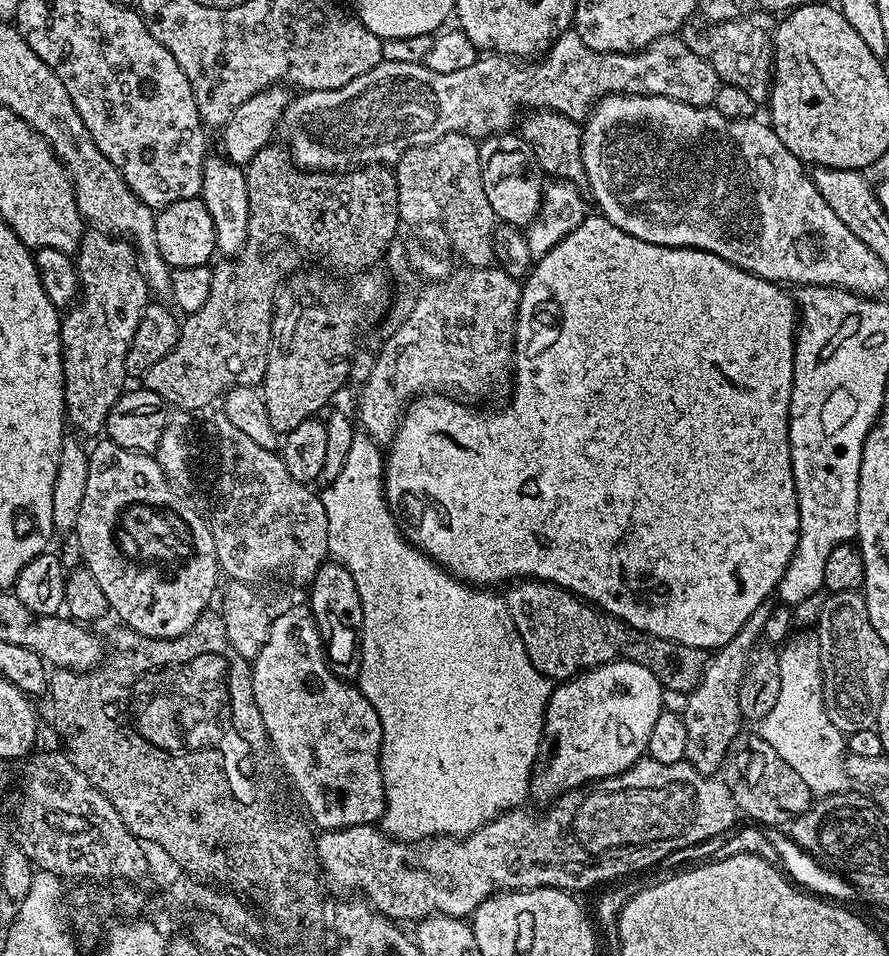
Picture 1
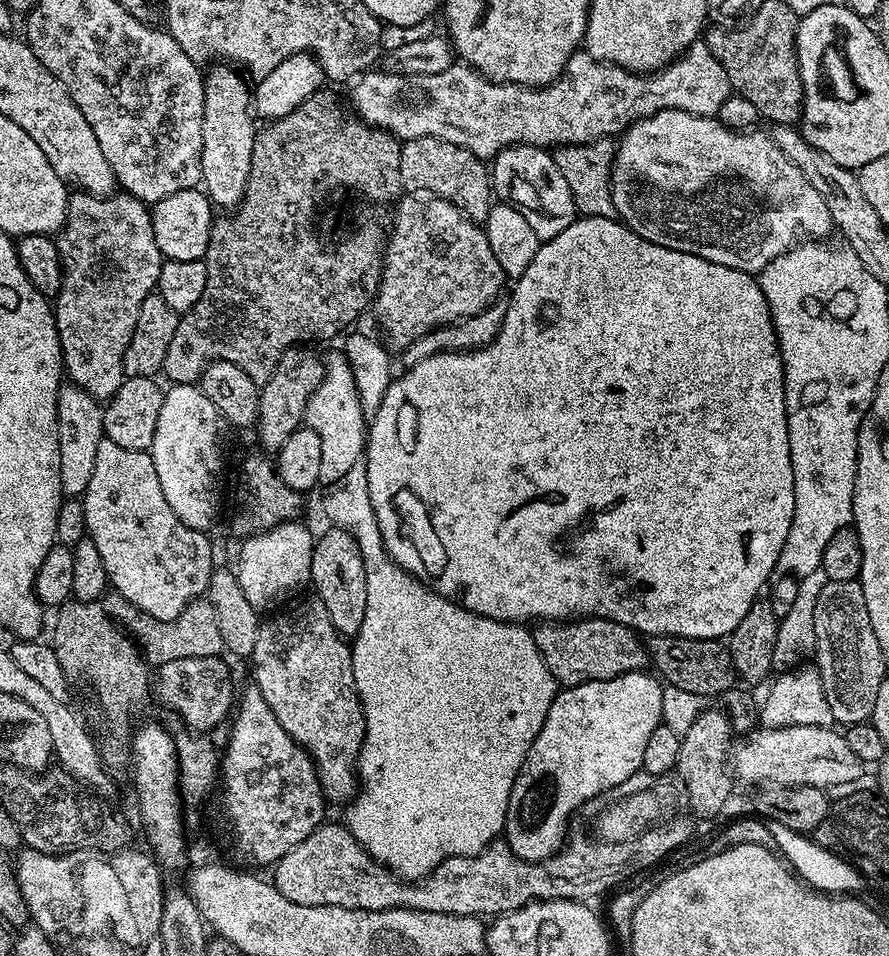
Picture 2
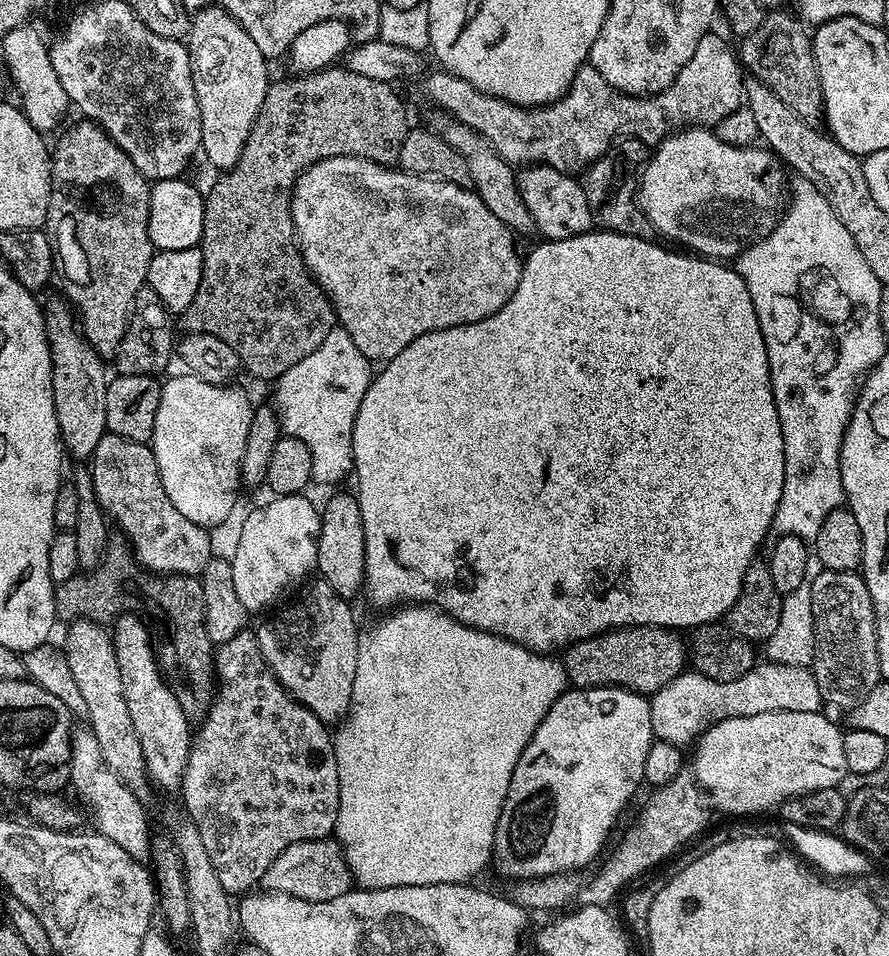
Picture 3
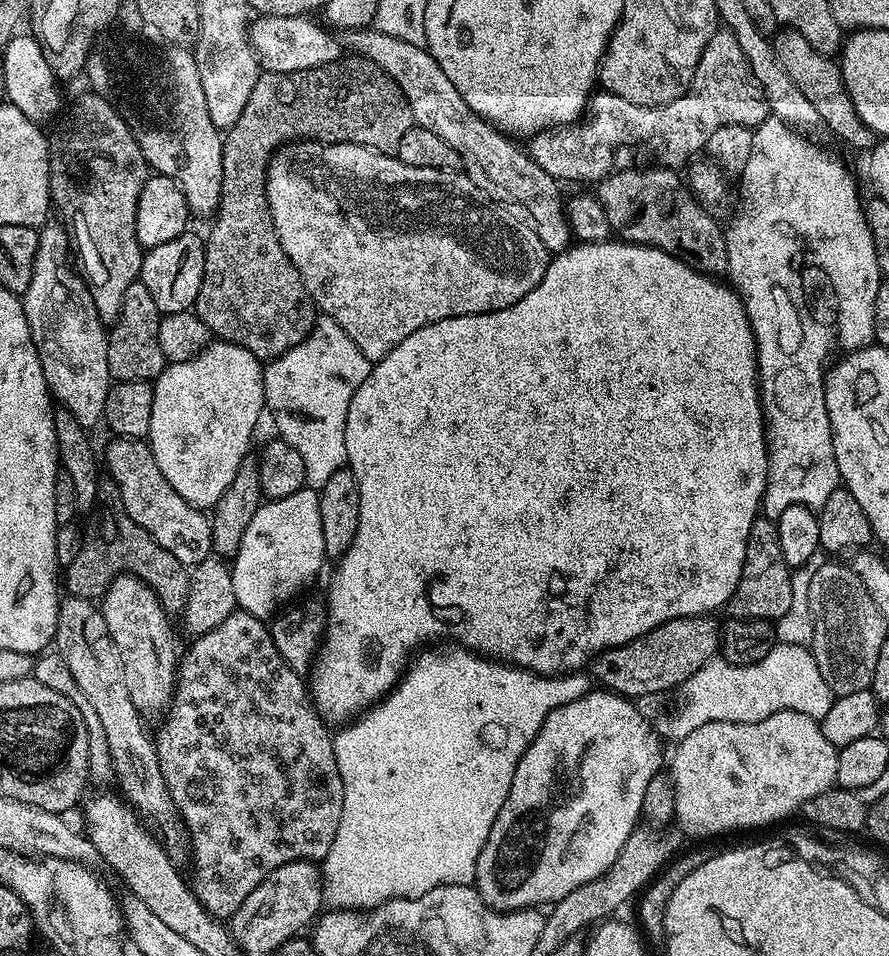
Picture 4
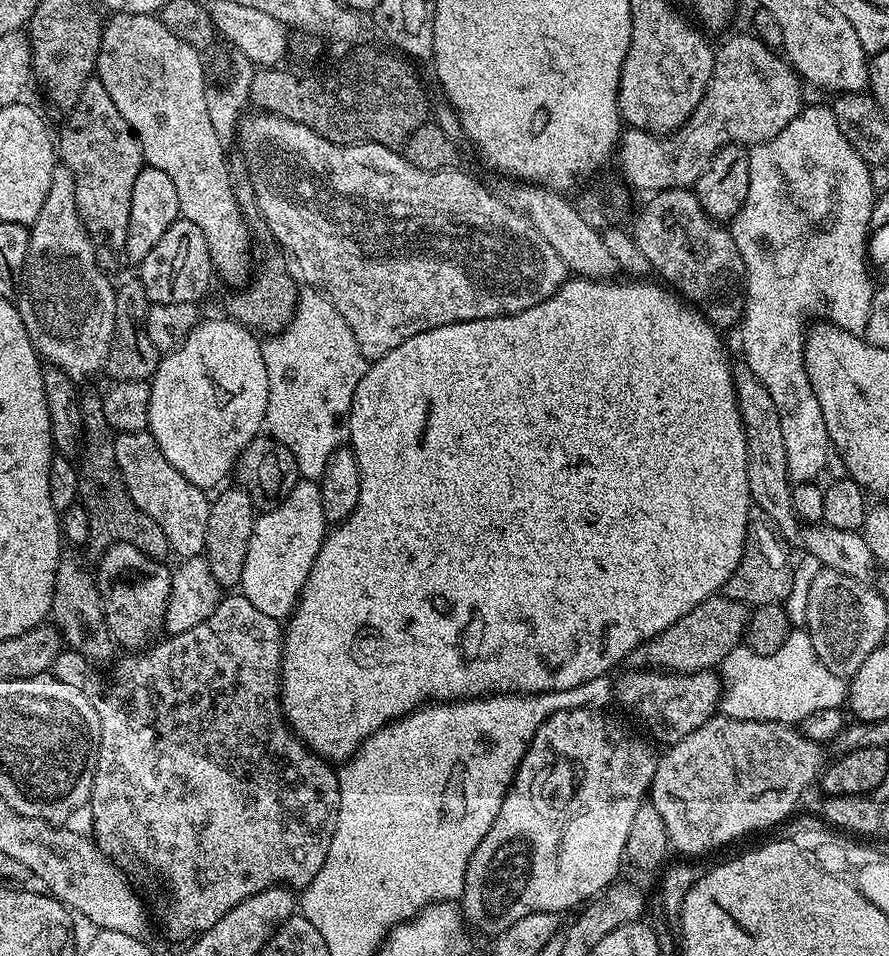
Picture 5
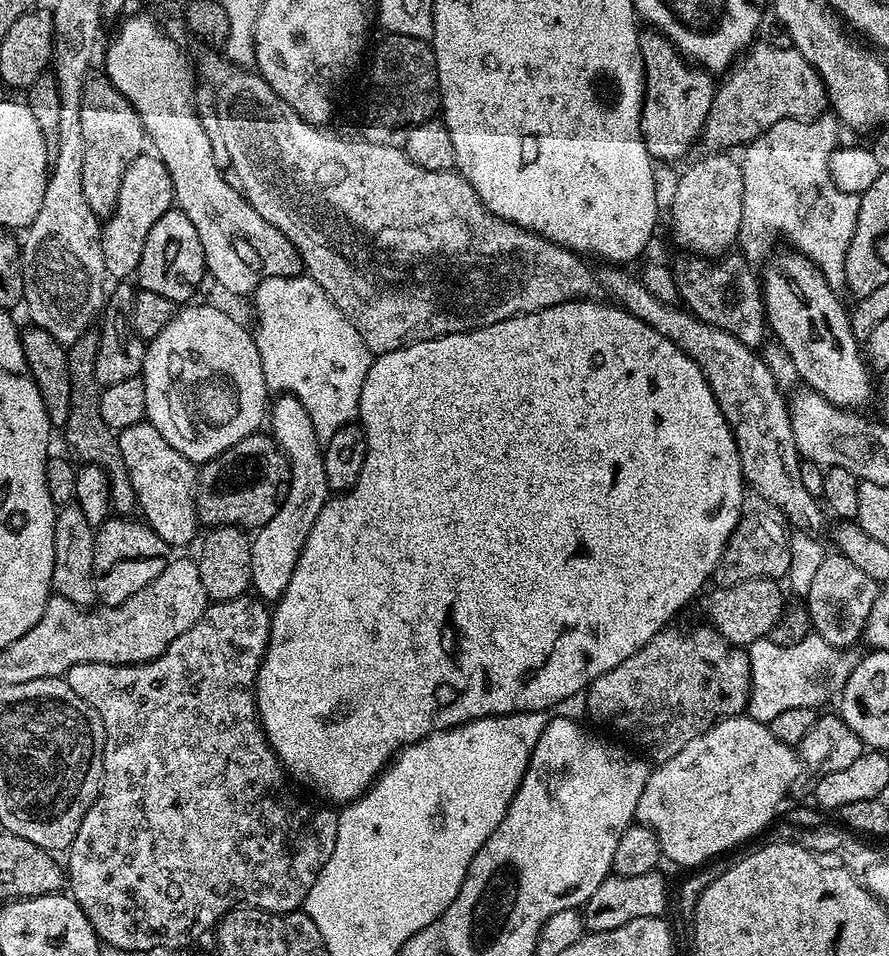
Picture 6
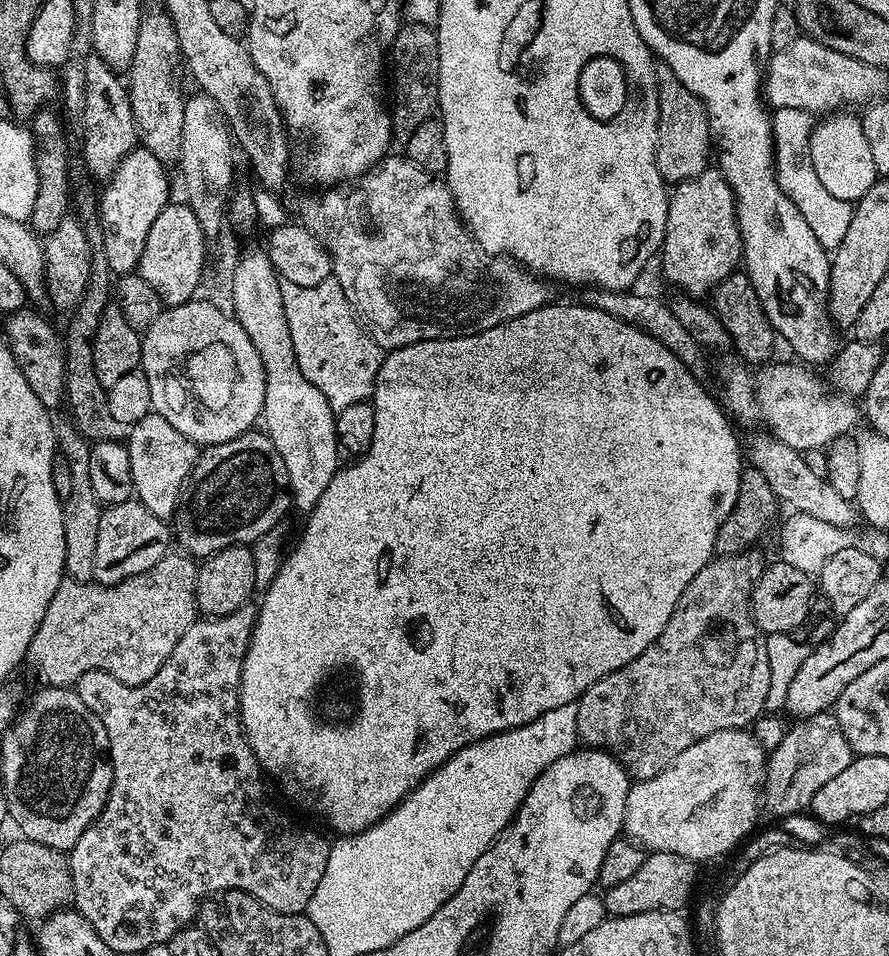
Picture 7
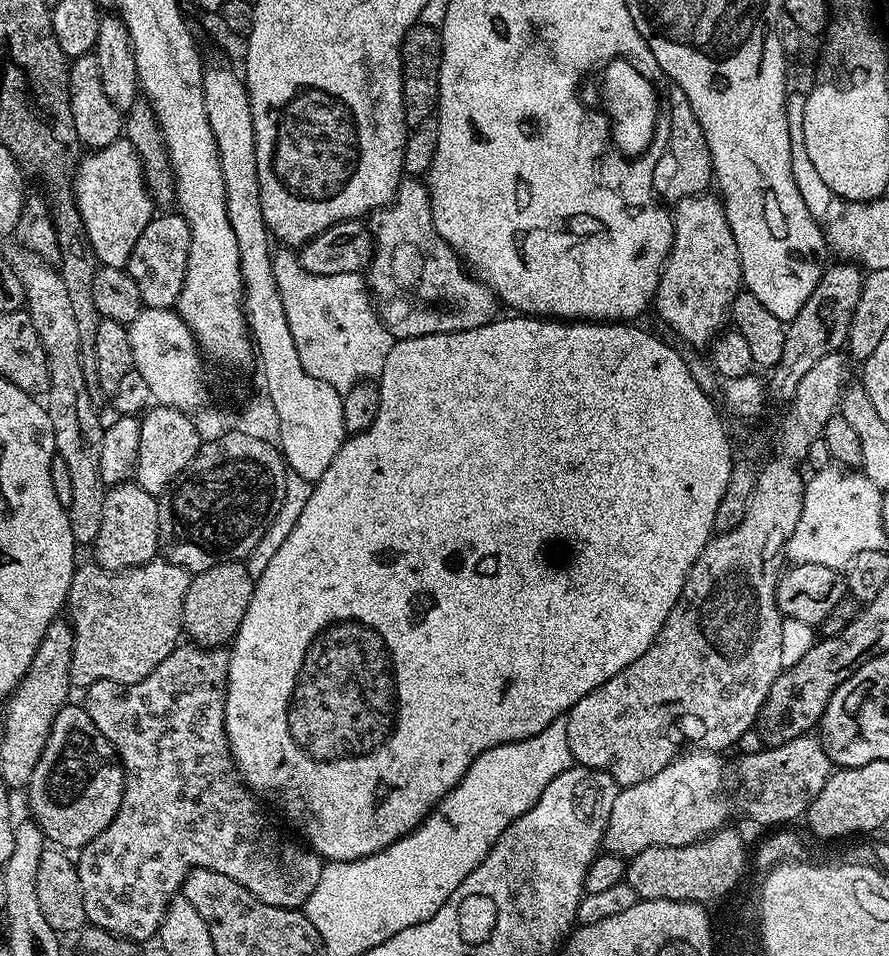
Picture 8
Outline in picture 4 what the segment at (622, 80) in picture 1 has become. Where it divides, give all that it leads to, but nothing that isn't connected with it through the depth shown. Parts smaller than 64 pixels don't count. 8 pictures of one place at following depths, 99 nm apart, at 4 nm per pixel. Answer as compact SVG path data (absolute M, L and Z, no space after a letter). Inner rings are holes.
M721 27L712 35L698 66L694 70L694 78L688 91L683 92L674 102L661 104L658 108L640 108L631 104L621 96L612 92L597 91L588 101L586 115L579 122L563 128L549 130L533 139L526 151L534 163L542 166L546 174L558 181L572 184L592 184L604 179L606 174L635 165L637 161L648 160L653 165L669 170L683 169L699 152L707 149L710 138L718 134L726 126L742 126L753 130L769 119L770 113L764 102L764 91L758 86L750 66L746 62L746 54L742 54L742 46L734 38L729 28Z

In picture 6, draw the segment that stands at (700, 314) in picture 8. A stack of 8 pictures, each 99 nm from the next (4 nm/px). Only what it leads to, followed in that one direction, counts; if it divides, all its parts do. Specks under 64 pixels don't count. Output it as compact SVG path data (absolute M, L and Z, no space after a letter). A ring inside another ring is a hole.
M708 154L705 160L692 165L680 176L676 189L672 192L672 236L685 248L685 253L696 258L720 258L729 251L728 248L740 239L742 226L742 174L739 159L731 160L728 154Z

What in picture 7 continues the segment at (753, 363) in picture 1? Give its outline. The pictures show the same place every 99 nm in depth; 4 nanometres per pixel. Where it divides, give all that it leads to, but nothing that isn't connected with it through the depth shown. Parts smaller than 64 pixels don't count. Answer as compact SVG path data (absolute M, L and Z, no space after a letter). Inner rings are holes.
M549 302L538 310L530 310L530 314L522 314L510 322L502 322L502 326L494 326L478 334L414 342L410 346L391 349L378 370L376 388L370 397L374 410L374 438L370 450L359 460L344 466L348 468L341 467L336 471L330 486L326 486L326 491L322 493L322 498L318 498L312 511L307 513L305 520L308 521L300 532L300 541L293 546L292 553L289 551L283 557L277 576L262 592L264 601L259 601L258 604L256 625L252 631L250 646L246 650L246 658L242 662L240 721L261 769L280 783L281 790L298 807L321 816L336 834L364 832L377 824L387 812L393 812L407 798L409 792L413 792L434 769L444 765L458 750L487 736L518 726L526 726L526 722L542 718L546 710L575 704L587 688L594 686L594 682L626 666L626 662L634 662L634 658L638 658L638 654L642 654L642 650L646 650L646 646L653 644L662 634L662 630L666 630L666 622L670 622L678 606L678 598L682 598L682 590L690 586L694 574L698 574L698 570L705 568L709 560L713 559L718 530L722 522L726 522L730 510L734 510L734 502L738 498L738 482L742 471L742 444L741 441L740 444L736 441L736 436L728 425L729 417L725 409L718 403L715 395L708 396L704 387L705 385L697 380L696 375L676 355L666 350L666 346L662 346L662 342L650 338L650 334L602 310L588 307L583 302L577 304Z

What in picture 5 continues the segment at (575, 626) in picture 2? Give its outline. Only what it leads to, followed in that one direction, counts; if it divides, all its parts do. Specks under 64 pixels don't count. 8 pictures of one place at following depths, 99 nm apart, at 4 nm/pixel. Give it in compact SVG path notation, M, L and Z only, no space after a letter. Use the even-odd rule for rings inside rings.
M723 594L706 598L690 614L678 618L662 634L639 644L628 656L627 667L632 670L667 670L670 672L702 672L715 669L730 654L741 647L748 625L749 609Z

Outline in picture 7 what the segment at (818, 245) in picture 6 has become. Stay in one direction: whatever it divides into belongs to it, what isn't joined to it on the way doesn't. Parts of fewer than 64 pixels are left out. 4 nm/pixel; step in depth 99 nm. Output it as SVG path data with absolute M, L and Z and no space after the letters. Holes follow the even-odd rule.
M775 109L771 113L772 140L776 146L776 181L782 186L785 194L802 210L806 222L810 222L810 230L820 240L822 247L835 250L846 235L846 229L850 226L853 205L842 198L834 198L818 174L814 174L812 159L808 157L808 140L812 136L814 127L813 113L806 110Z

